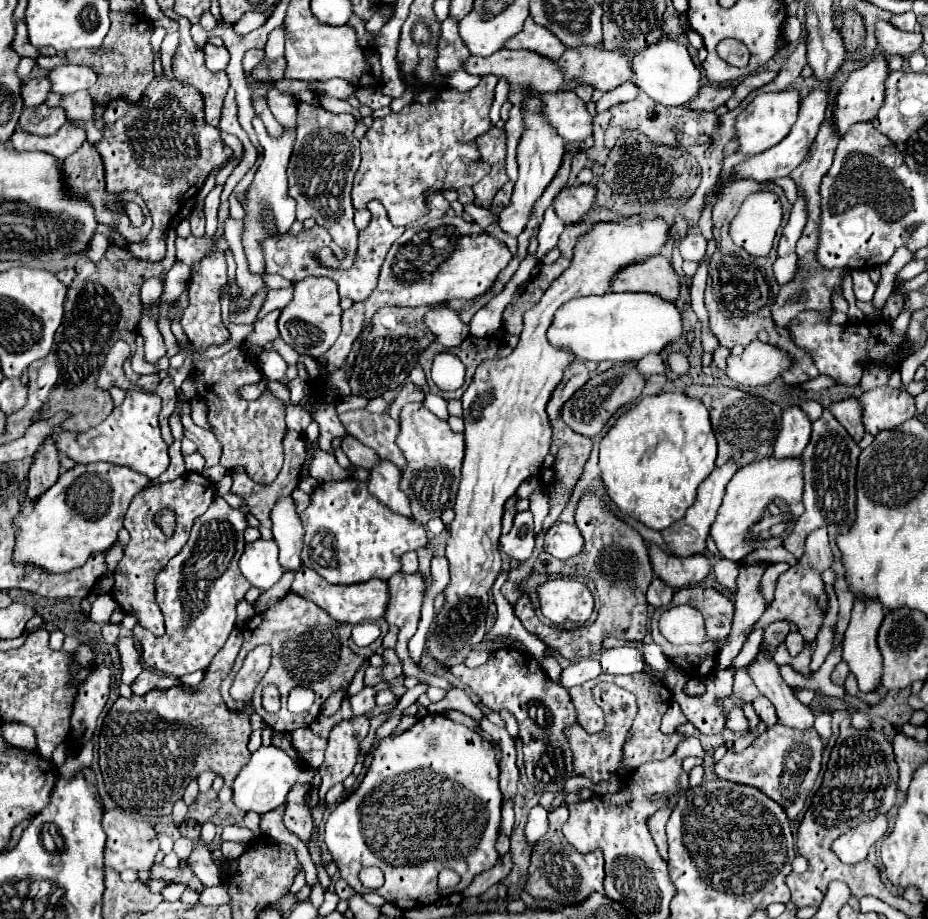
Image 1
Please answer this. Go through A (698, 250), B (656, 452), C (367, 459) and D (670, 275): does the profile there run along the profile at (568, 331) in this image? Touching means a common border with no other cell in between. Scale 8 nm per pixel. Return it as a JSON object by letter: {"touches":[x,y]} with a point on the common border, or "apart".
{"A":"apart","B":"apart","C":"apart","D":{"touches":[644,291]}}

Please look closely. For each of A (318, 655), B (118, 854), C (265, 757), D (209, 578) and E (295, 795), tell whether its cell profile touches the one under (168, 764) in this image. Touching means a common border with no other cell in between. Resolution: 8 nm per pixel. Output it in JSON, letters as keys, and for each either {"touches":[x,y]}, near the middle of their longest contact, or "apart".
{"A":{"touches":[242,638]},"B":{"touches":[131,812]},"C":{"touches":[240,769]},"D":{"touches":[220,649]},"E":"apart"}

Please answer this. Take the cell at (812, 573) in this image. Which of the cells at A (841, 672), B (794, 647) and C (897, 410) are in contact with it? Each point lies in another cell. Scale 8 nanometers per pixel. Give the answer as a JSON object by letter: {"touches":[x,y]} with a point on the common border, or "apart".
{"A":"apart","B":{"touches":[802,636]},"C":"apart"}

